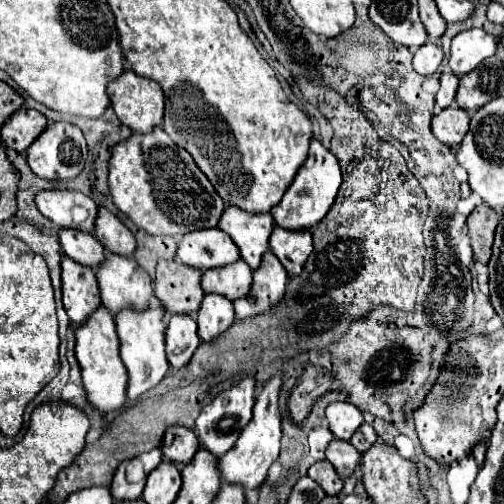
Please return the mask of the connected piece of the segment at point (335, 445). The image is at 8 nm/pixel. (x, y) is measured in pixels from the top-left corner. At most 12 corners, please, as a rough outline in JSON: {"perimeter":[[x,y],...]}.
{"perimeter":[[338,438],[326,448],[326,460],[340,478],[360,466],[358,450]]}

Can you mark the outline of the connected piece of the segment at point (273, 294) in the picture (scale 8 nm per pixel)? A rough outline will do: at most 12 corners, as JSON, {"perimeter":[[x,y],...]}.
{"perimeter":[[264,252],[244,298],[234,300],[246,320],[282,300],[288,272]]}

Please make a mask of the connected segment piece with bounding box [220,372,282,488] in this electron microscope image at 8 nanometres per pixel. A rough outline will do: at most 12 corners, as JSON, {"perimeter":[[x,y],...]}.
{"perimeter":[[282,372],[220,458],[224,482],[258,488],[280,452]]}

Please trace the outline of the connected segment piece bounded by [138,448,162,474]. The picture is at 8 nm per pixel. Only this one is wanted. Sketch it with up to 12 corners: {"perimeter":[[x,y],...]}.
{"perimeter":[[154,448],[142,452],[138,458],[144,462],[146,474],[162,462],[162,450]]}

